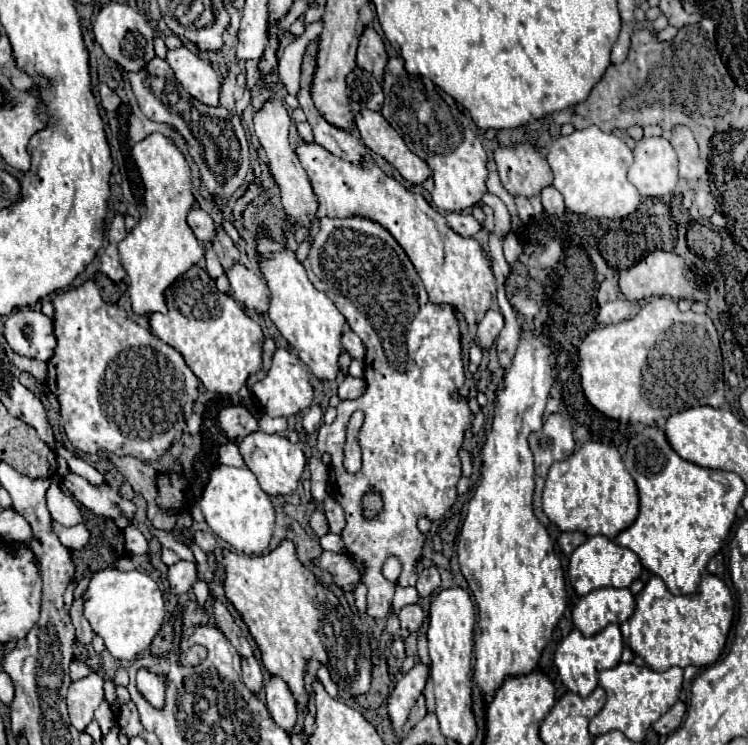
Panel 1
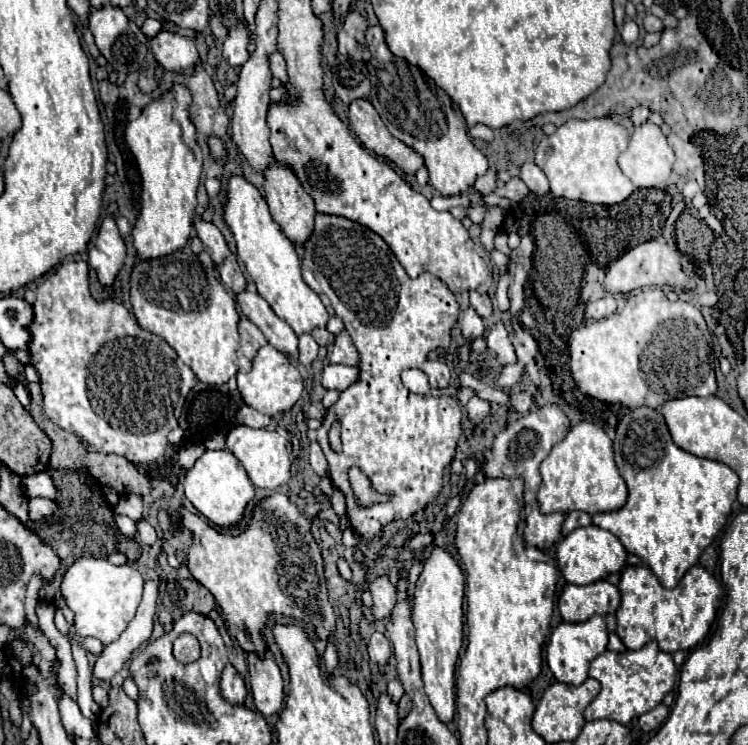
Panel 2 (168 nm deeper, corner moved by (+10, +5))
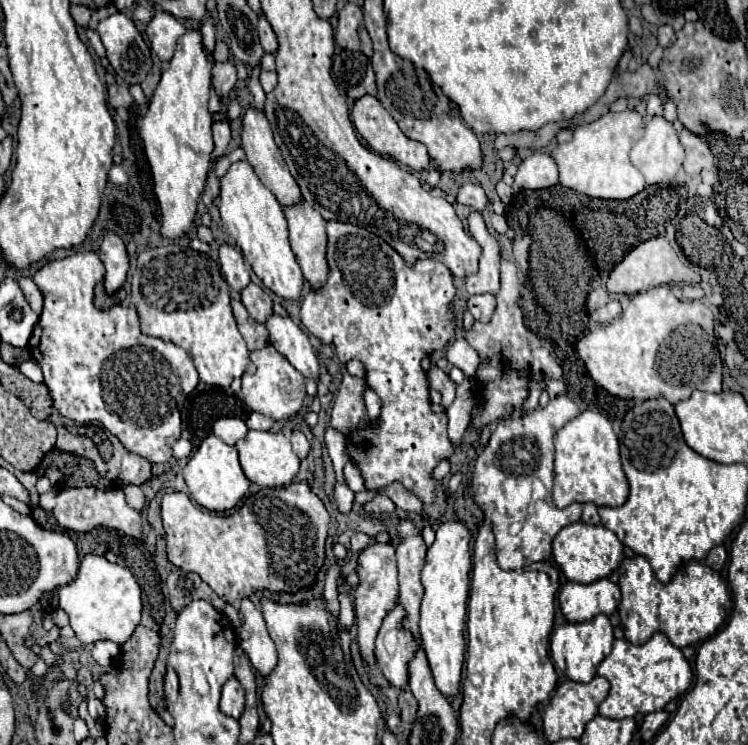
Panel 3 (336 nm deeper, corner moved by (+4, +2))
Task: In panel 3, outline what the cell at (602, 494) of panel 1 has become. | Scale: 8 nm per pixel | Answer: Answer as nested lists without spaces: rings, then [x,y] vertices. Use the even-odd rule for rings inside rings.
[[[585,410],[557,430],[554,437],[553,504],[557,508],[565,508],[573,502],[593,502],[611,508],[625,504],[629,488],[621,468],[619,448],[611,422],[595,410]]]

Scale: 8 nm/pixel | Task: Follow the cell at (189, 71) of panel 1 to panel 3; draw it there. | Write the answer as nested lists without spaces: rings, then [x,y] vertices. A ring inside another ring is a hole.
[[[167,12],[155,14],[153,20],[147,24],[147,36],[151,40],[151,50],[163,62],[171,60],[171,56],[175,52],[175,44],[179,40],[179,36],[183,36],[183,32],[187,32],[187,26]]]

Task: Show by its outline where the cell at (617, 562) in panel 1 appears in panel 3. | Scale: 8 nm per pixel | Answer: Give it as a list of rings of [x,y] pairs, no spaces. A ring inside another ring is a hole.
[[[575,522],[575,524],[565,526],[555,536],[553,558],[571,582],[591,584],[591,580],[607,578],[613,570],[619,568],[619,564],[623,560],[623,544],[605,526],[589,526],[589,524],[583,524],[583,522]]]

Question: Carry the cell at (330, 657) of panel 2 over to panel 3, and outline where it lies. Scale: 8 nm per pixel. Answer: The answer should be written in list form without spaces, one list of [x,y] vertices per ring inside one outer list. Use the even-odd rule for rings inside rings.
[[[339,592],[339,602],[341,602],[341,614],[339,614],[339,628],[343,628],[343,632],[349,632],[355,624],[355,612],[353,612],[353,602],[347,594]]]

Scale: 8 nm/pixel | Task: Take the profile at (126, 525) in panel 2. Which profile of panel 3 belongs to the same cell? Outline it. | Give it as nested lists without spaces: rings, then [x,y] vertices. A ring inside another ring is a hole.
[[[89,486],[89,488],[69,488],[69,490],[57,492],[53,488],[47,494],[41,494],[41,508],[53,512],[55,520],[65,530],[89,532],[95,526],[103,526],[103,528],[113,528],[113,530],[117,530],[121,534],[127,534],[127,536],[133,536],[133,538],[141,538],[141,534],[143,534],[141,516],[139,516],[139,512],[135,512],[127,504],[125,494],[121,490],[105,490],[105,492],[101,492],[101,490],[93,488],[93,486]]]

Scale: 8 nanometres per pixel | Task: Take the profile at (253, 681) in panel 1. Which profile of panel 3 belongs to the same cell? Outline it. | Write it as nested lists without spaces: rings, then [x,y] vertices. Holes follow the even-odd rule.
[[[231,676],[221,692],[221,710],[231,718],[239,718],[243,714],[243,708],[245,708],[243,686],[235,676]]]

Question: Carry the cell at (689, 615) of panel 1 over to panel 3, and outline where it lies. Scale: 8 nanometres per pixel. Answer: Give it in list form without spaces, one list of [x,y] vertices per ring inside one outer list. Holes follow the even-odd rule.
[[[635,556],[635,558],[625,558],[619,566],[619,588],[621,588],[621,604],[619,604],[619,616],[621,616],[621,628],[625,632],[625,638],[631,644],[645,644],[655,632],[663,632],[671,644],[675,644],[677,648],[685,648],[685,646],[697,646],[703,640],[711,638],[719,626],[723,624],[723,620],[729,614],[729,606],[731,606],[731,596],[729,596],[729,588],[727,582],[709,566],[701,564],[701,562],[689,562],[687,566],[683,566],[677,576],[669,582],[669,584],[661,584],[655,578],[655,572],[651,570],[649,562],[643,556]]]

